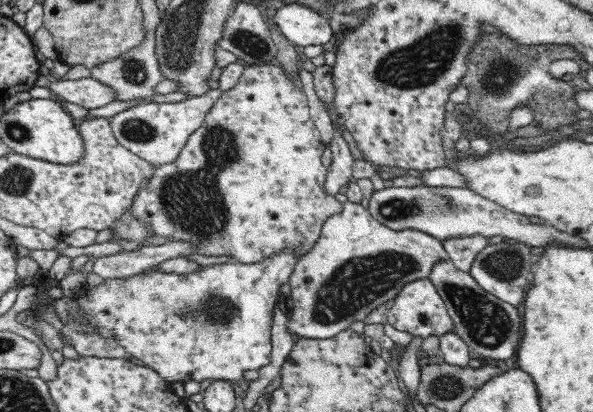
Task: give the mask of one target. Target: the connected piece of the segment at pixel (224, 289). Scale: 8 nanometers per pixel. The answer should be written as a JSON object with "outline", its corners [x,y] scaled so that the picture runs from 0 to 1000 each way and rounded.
{"outline":[[[474,609],[464,621],[449,626],[444,636],[427,641],[410,641],[400,633],[384,633],[369,641],[351,641],[347,646],[336,646],[327,660],[314,665],[298,665],[292,660],[282,660],[268,653],[261,646],[248,650],[234,665],[224,665],[224,670],[214,670],[214,675],[180,675],[172,677],[167,689],[155,689],[147,684],[140,689],[133,704],[126,704],[120,714],[120,726],[126,728],[128,745],[123,757],[116,762],[126,762],[120,767],[120,777],[125,789],[140,799],[164,803],[164,806],[185,806],[187,813],[182,820],[191,823],[196,835],[207,845],[211,859],[216,859],[219,869],[238,876],[245,891],[256,893],[268,905],[278,925],[285,932],[302,930],[314,934],[320,925],[341,930],[347,922],[378,920],[386,927],[401,927],[411,917],[411,903],[417,898],[437,898],[438,893],[450,891],[457,881],[459,854],[459,823],[457,806],[460,796],[462,750],[467,745],[470,723],[477,716],[472,709],[474,694],[487,684],[491,663],[496,658],[496,646],[501,641],[501,629],[491,609]]]}

